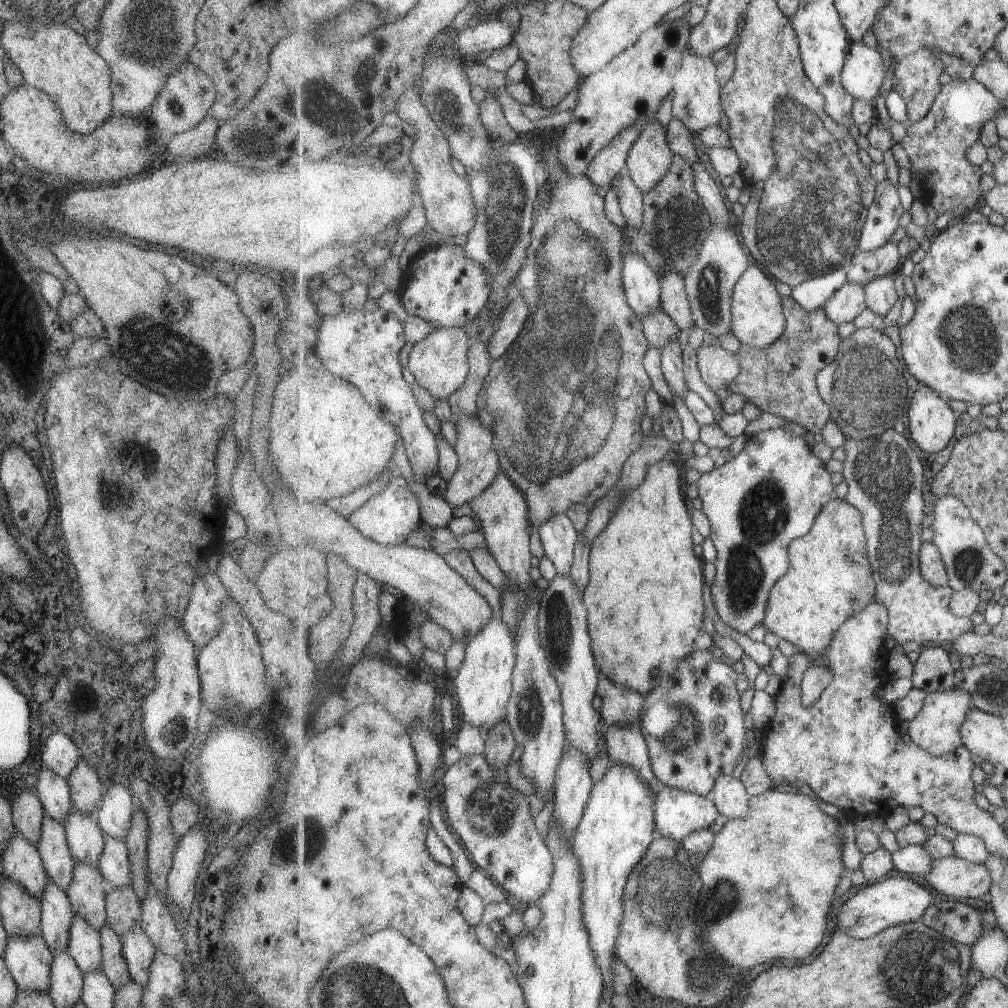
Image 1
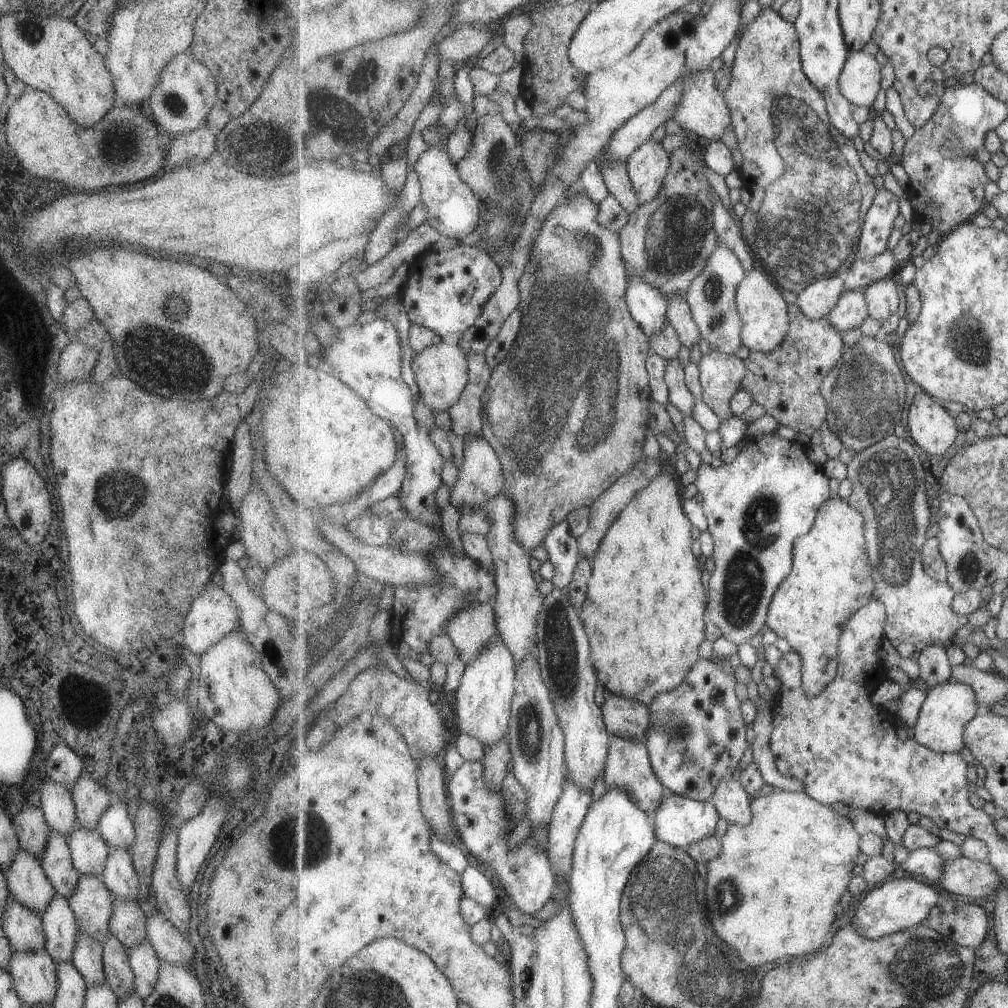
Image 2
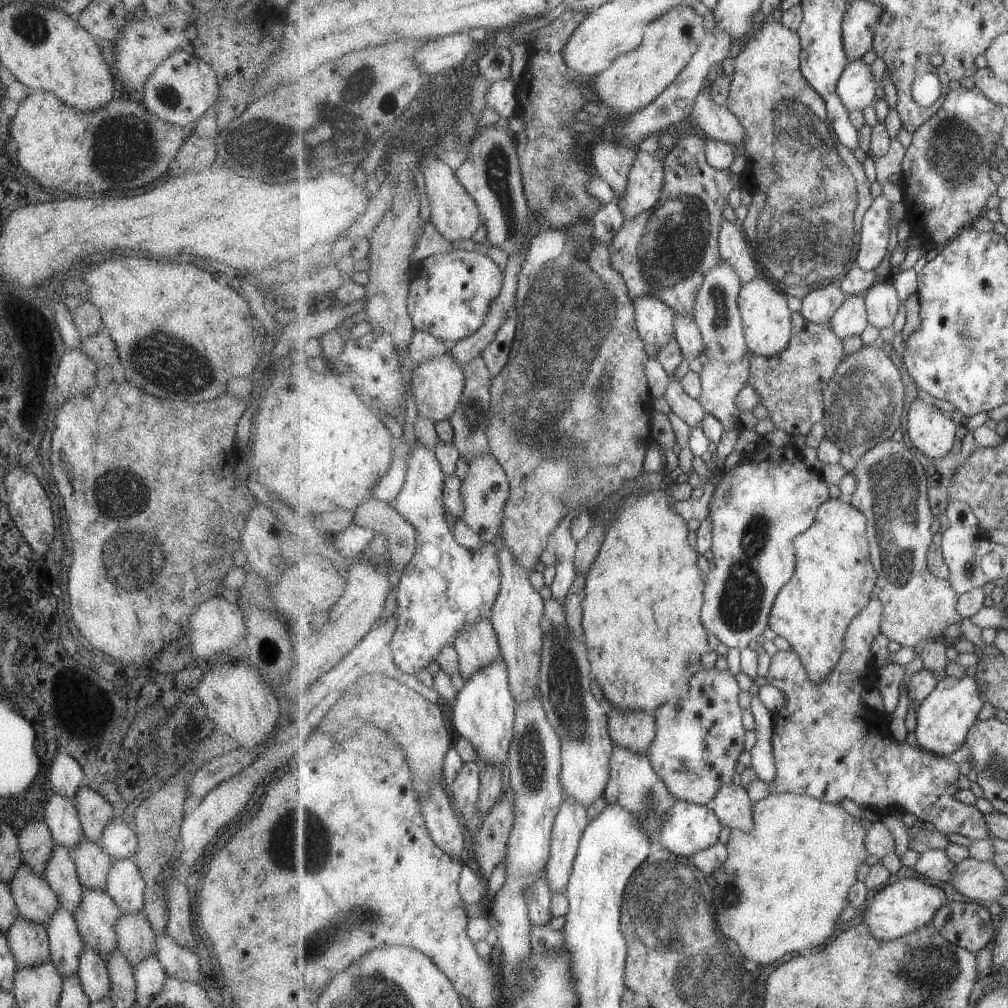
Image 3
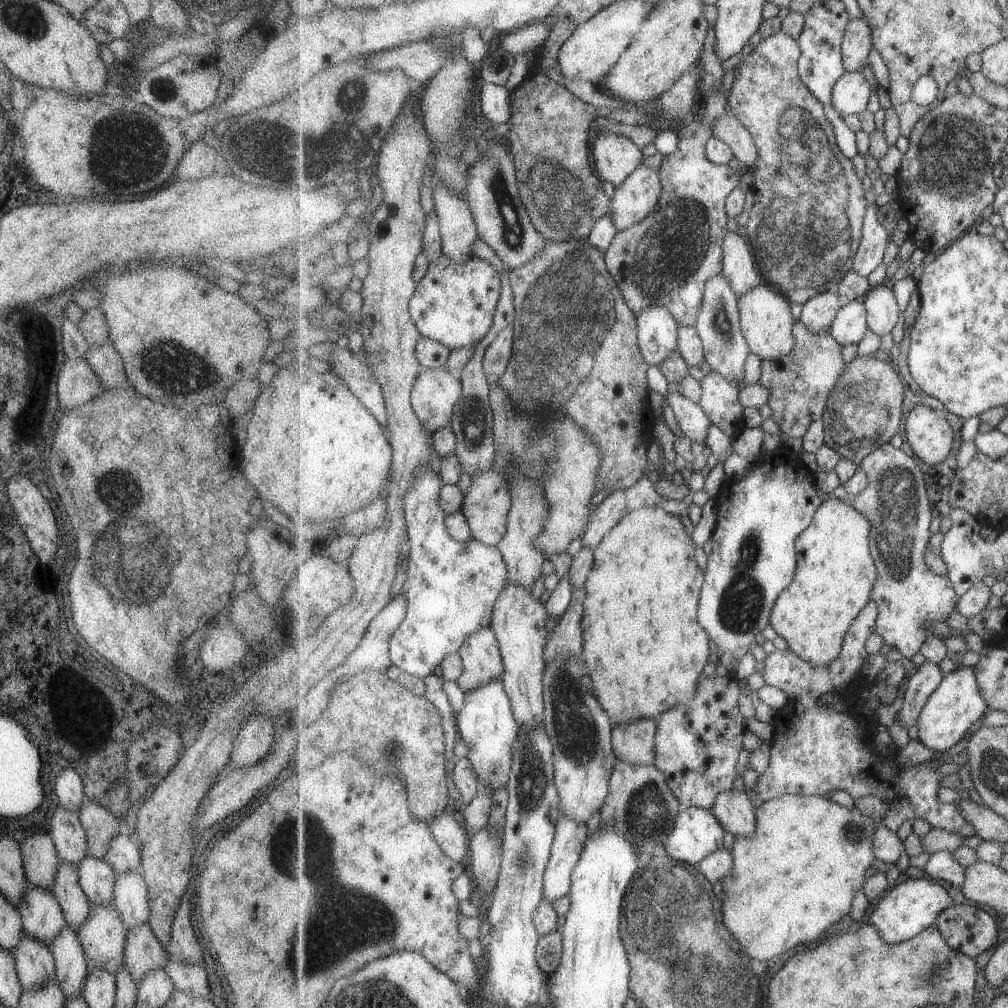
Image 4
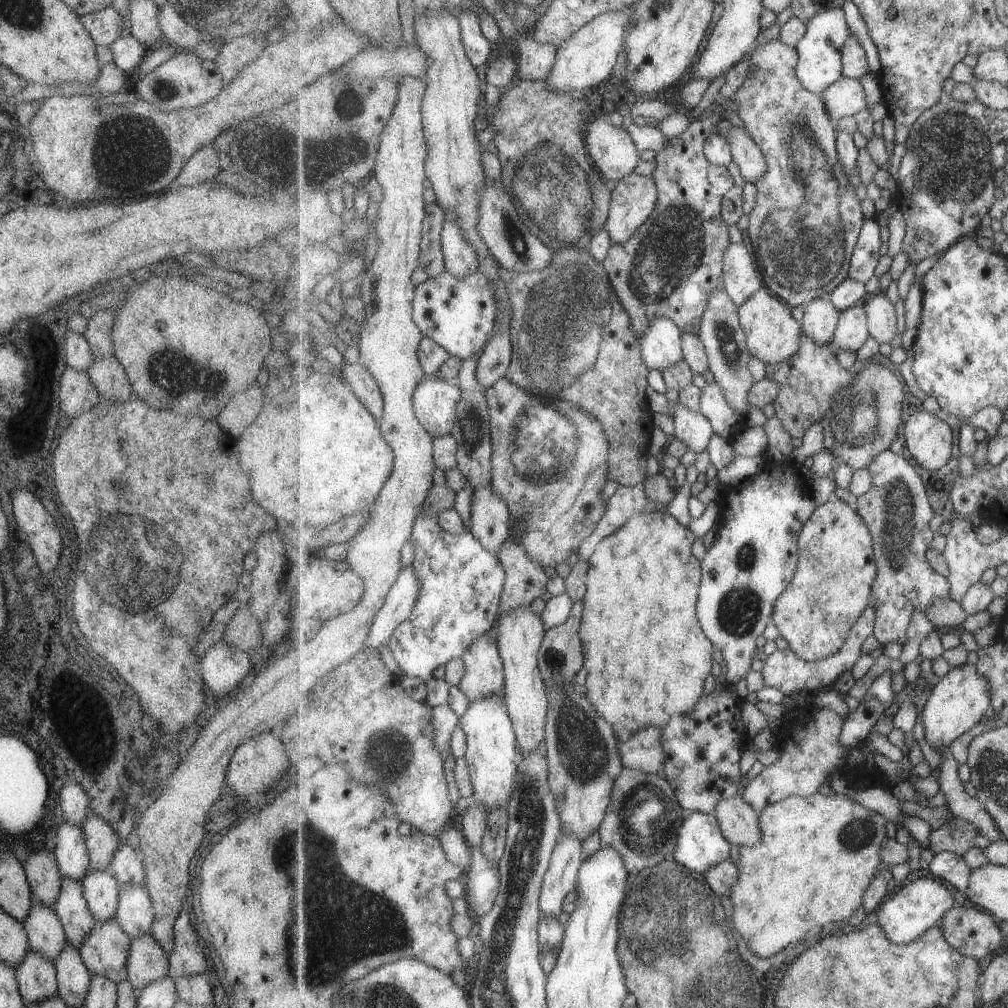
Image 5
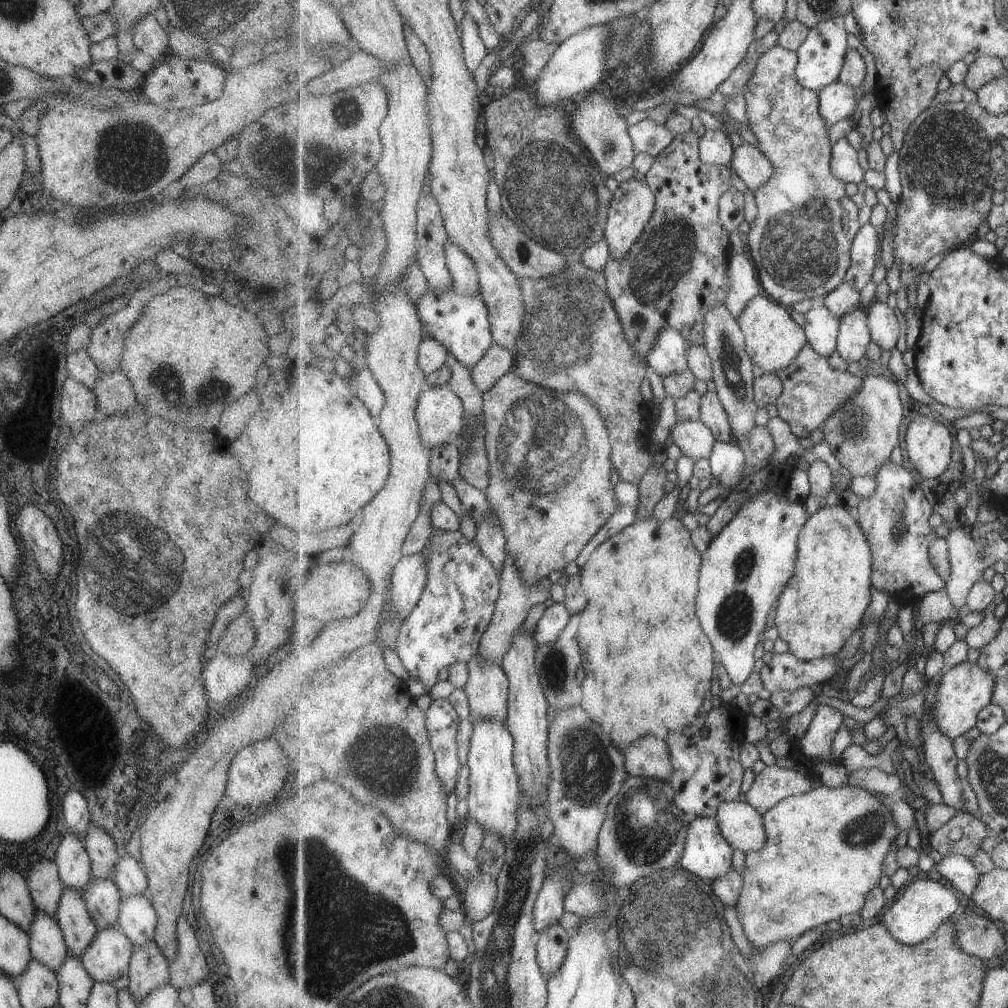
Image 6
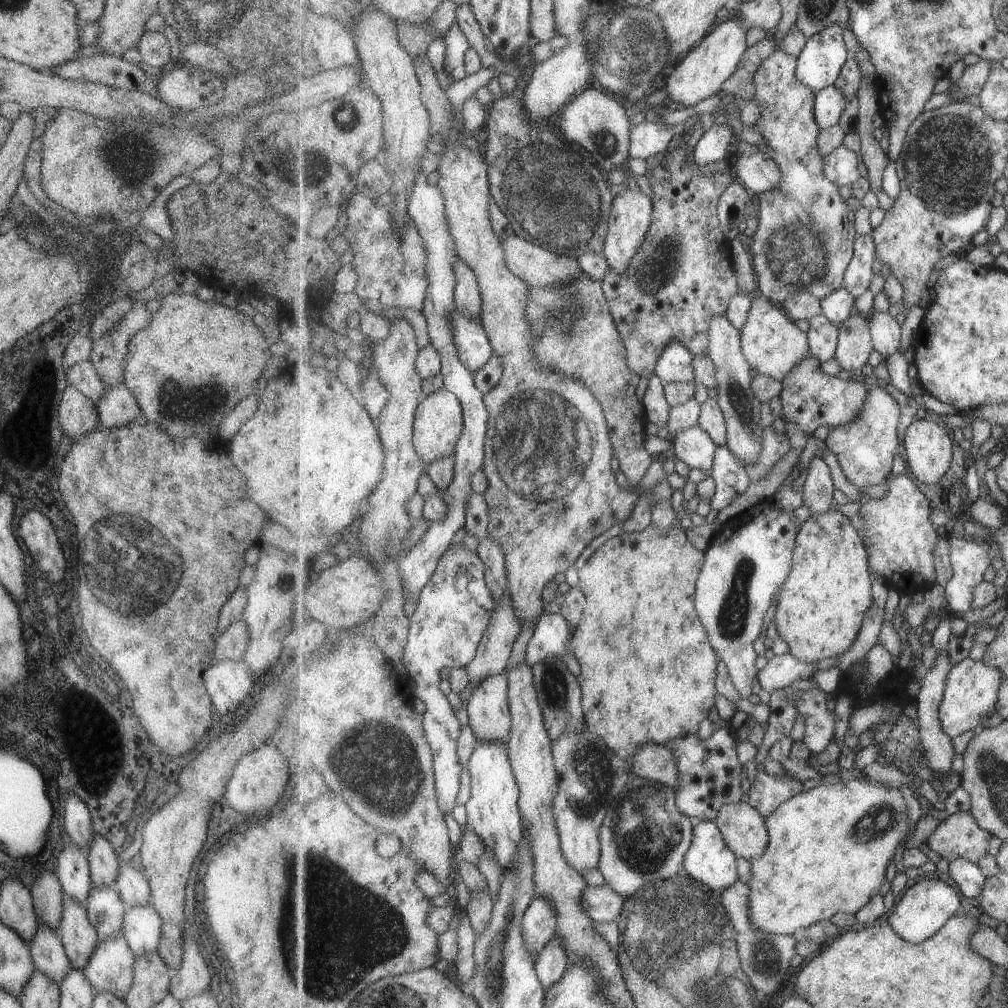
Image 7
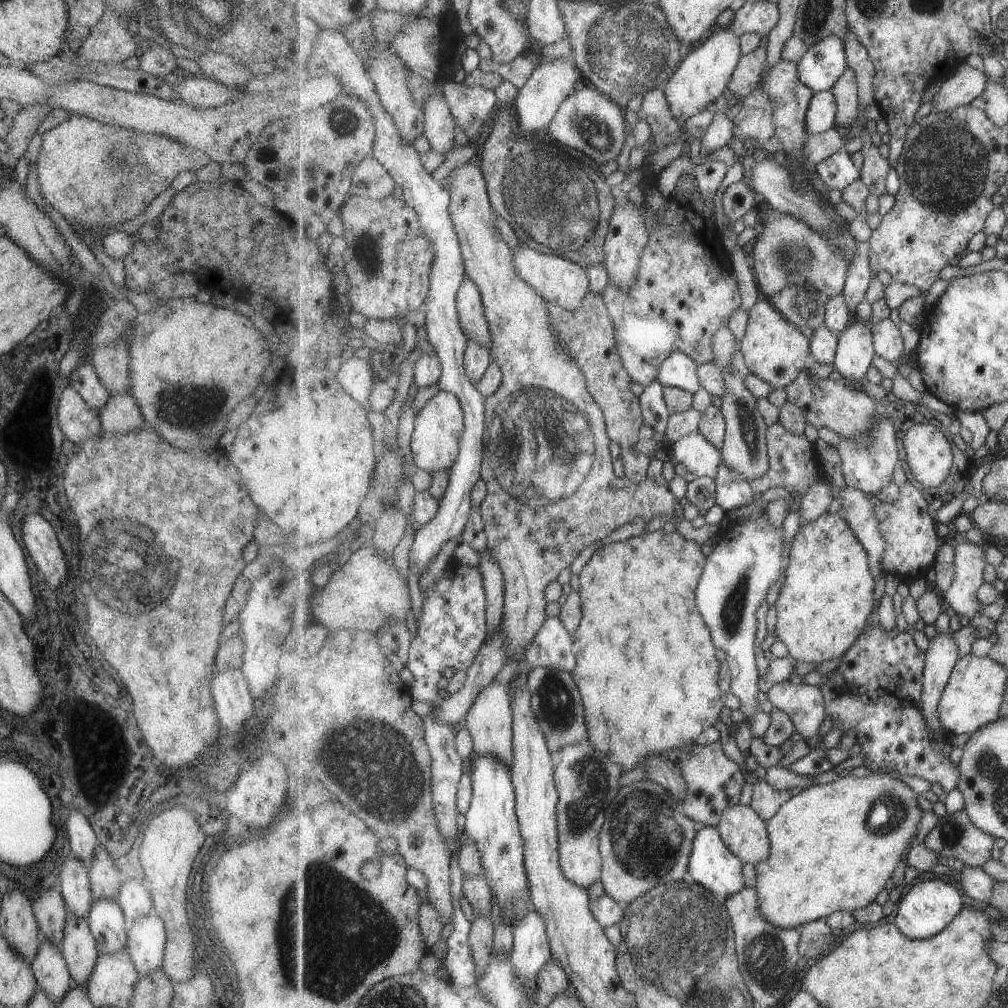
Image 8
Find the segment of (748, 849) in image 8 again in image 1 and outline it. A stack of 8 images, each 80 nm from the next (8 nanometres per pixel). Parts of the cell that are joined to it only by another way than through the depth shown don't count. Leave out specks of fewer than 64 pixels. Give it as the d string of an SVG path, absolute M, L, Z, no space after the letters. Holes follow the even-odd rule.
M738 774L722 775L718 784L708 794L721 815L728 819L746 819L750 817L751 797Z

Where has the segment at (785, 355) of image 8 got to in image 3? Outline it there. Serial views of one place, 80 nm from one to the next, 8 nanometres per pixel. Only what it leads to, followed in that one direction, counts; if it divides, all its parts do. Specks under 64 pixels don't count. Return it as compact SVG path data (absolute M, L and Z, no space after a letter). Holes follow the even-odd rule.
M764 274L748 282L742 288L739 302L746 330L746 339L753 354L769 358L779 356L784 350L788 350L793 338L792 316L794 312L789 308L785 296L786 293Z

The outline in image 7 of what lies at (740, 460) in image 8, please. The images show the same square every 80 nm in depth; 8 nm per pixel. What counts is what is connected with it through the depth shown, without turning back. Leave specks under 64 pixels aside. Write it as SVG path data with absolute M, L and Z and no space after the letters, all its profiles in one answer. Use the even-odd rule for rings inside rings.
M727 314L715 317L710 326L710 357L716 366L718 384L718 401L727 419L727 446L743 462L744 465L757 465L764 445L762 425L762 402L752 389L754 377L751 376L751 365L742 351L742 331L735 328Z

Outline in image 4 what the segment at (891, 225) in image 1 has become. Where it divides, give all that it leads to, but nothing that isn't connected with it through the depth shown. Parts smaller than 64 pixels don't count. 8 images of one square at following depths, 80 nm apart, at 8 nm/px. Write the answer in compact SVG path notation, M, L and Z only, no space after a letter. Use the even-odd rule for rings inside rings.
M875 203L870 204L866 210L862 241L856 250L853 271L864 277L869 276L883 262L890 238L885 226L879 222L879 206Z

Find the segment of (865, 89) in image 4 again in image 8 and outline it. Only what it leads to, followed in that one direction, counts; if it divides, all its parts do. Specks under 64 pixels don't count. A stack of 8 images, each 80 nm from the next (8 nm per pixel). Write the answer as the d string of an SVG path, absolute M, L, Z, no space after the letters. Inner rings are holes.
M819 91L810 102L806 118L807 132L816 135L836 126L838 102L831 91Z

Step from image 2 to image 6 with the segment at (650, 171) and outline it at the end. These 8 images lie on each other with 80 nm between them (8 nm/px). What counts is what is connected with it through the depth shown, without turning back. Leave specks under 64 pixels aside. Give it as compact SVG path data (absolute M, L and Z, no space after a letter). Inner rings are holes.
M629 178L618 185L614 191L606 226L606 239L614 259L625 258L631 252L635 242L642 237L655 209L656 196L646 180L645 182L639 182L639 180Z

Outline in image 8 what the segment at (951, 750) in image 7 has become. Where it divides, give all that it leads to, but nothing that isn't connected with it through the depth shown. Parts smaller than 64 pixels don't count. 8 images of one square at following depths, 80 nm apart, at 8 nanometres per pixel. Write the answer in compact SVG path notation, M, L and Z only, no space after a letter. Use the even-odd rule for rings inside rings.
M948 630L932 638L932 643L926 653L924 691L921 702L922 711L932 735L945 733L938 706L959 659L960 650L953 632Z

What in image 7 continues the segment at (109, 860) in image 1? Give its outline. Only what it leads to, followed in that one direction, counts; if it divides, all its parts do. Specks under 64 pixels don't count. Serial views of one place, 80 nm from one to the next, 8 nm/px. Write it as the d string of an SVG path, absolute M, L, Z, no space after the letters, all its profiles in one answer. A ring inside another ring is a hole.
M135 905L124 911L121 934L135 957L157 952L161 925L161 919L151 905Z

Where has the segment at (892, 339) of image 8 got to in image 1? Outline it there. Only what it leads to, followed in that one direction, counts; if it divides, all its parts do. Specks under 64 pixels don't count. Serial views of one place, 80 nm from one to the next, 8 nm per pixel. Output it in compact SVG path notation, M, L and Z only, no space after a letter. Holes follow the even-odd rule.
M885 275L872 280L866 287L866 303L873 313L887 316L897 302L897 288L893 275Z

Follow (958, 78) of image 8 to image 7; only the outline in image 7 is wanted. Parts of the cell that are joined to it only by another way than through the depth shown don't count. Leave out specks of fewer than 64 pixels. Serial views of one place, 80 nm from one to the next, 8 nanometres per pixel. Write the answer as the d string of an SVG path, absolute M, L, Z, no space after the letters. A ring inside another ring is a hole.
M980 59L975 65L969 65L958 82L952 81L950 93L953 103L966 101L969 96L979 96L991 74L992 61Z

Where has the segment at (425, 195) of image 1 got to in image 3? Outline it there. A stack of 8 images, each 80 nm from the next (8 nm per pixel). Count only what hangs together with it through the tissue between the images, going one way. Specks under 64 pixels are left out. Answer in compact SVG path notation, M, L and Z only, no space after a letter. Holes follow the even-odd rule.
M435 157L433 162L421 168L425 178L425 189L429 195L432 206L430 220L435 228L450 242L467 240L475 236L475 232L481 228L482 218L480 208L475 199L467 192L456 175L456 171L451 170L439 158Z

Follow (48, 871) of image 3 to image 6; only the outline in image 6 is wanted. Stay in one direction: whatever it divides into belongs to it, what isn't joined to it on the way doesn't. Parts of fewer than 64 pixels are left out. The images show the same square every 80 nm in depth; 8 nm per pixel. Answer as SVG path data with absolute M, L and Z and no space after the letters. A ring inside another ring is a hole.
M63 887L55 919L68 954L81 960L98 931L87 912L81 892Z

